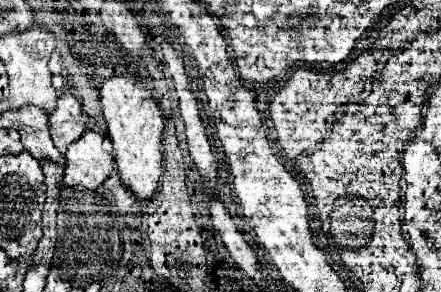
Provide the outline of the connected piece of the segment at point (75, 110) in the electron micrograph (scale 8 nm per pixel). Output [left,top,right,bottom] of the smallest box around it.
[47,93,87,155]

